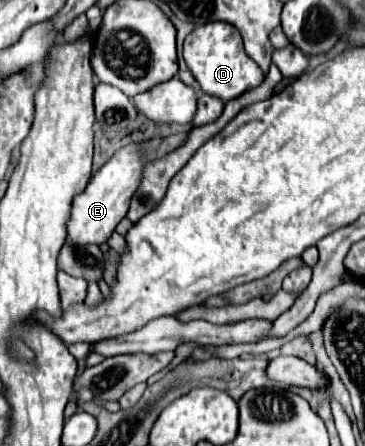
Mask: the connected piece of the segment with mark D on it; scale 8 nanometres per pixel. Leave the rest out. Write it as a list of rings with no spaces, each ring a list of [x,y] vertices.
[[[206,23],[202,27],[196,27],[184,41],[184,61],[192,75],[196,77],[198,85],[206,95],[218,97],[220,101],[232,101],[234,97],[240,97],[244,91],[258,87],[264,81],[264,73],[258,65],[254,65],[254,59],[248,57],[242,45],[242,37],[238,29],[230,23]]]

